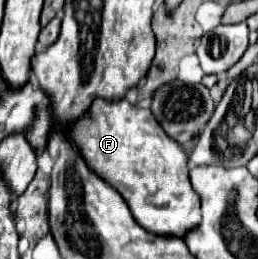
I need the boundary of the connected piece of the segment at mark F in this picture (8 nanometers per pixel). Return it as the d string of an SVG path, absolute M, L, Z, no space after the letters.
M94 100L90 112L82 118L82 122L78 120L72 128L74 130L68 130L70 138L74 138L74 142L78 144L88 166L122 194L122 198L130 206L132 216L142 228L158 236L184 238L190 230L194 230L200 224L200 198L192 190L192 184L188 178L188 156L182 150L182 146L174 142L162 130L162 126L158 126L150 110L132 106L126 100L116 100L116 102Z

